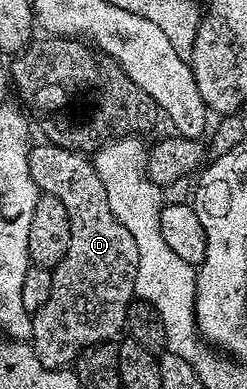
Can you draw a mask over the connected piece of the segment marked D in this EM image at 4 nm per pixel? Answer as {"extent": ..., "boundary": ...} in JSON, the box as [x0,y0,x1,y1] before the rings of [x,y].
{"extent":[28,142,138,368],"boundary":[[[49,142],[41,143],[31,147],[28,170],[39,193],[55,196],[64,202],[64,210],[68,210],[72,226],[72,242],[68,246],[68,254],[64,254],[62,261],[52,270],[52,294],[48,302],[44,302],[44,306],[33,313],[32,347],[46,368],[66,368],[73,365],[88,346],[104,344],[123,335],[128,306],[135,299],[138,251],[132,234],[128,234],[116,214],[112,214],[112,206],[108,206],[108,194],[104,194],[104,182],[100,182],[93,163],[83,153],[71,152],[69,148]]]}

